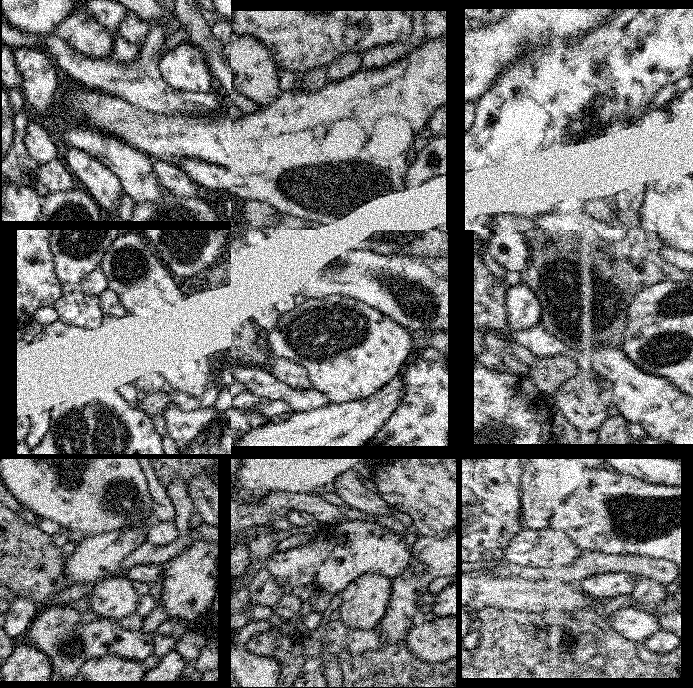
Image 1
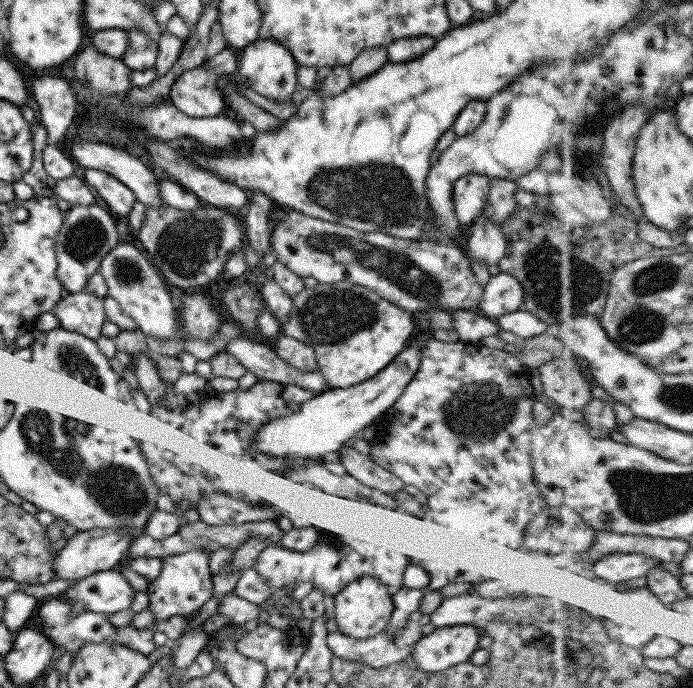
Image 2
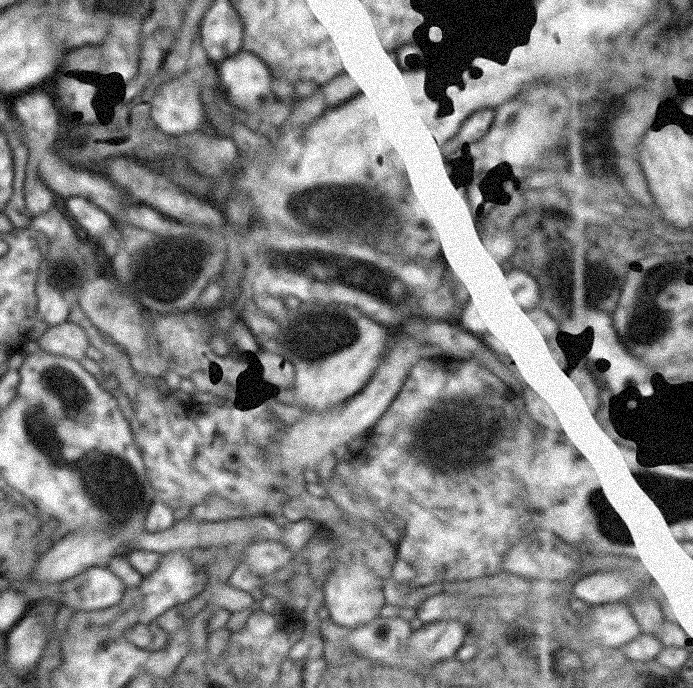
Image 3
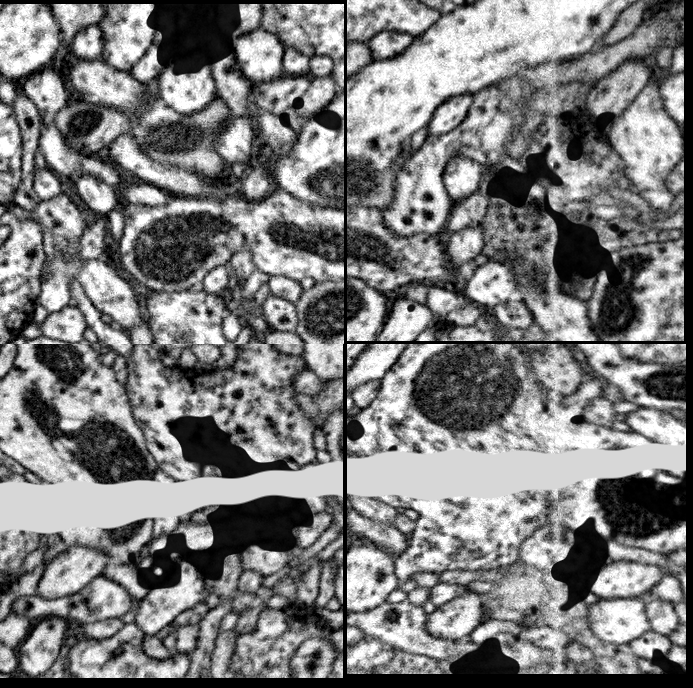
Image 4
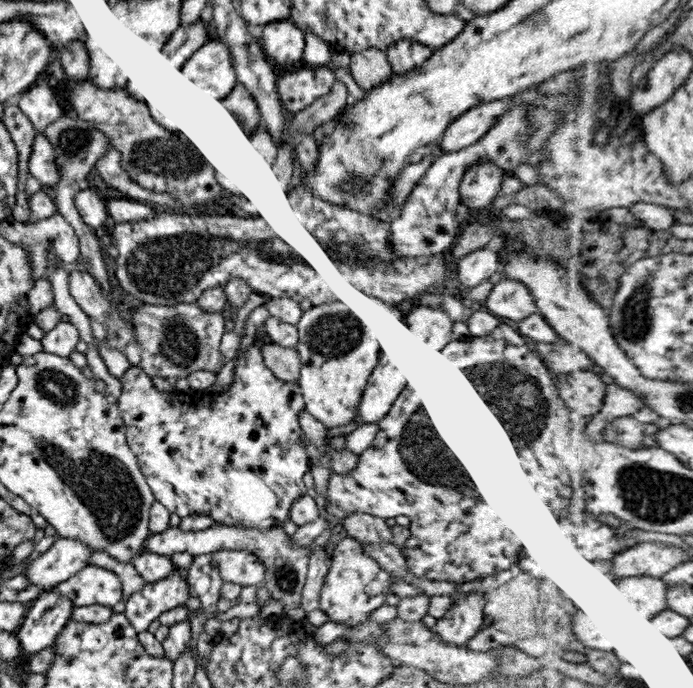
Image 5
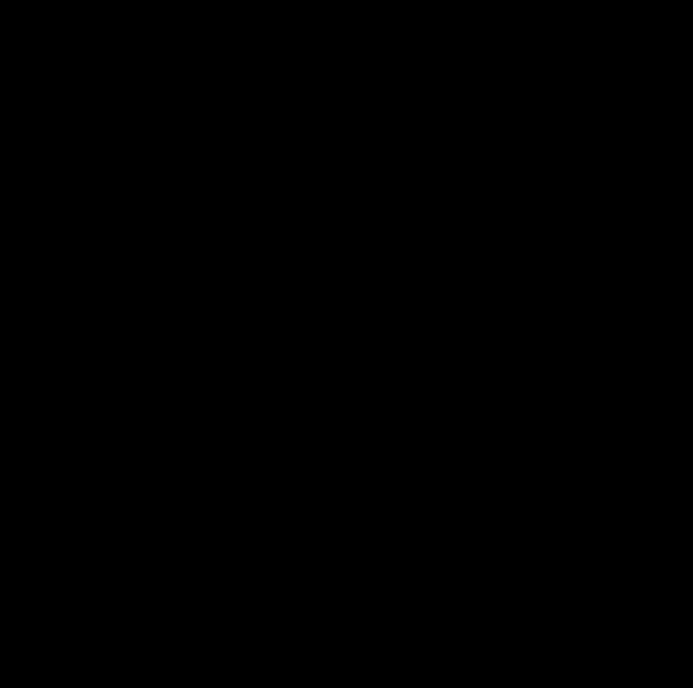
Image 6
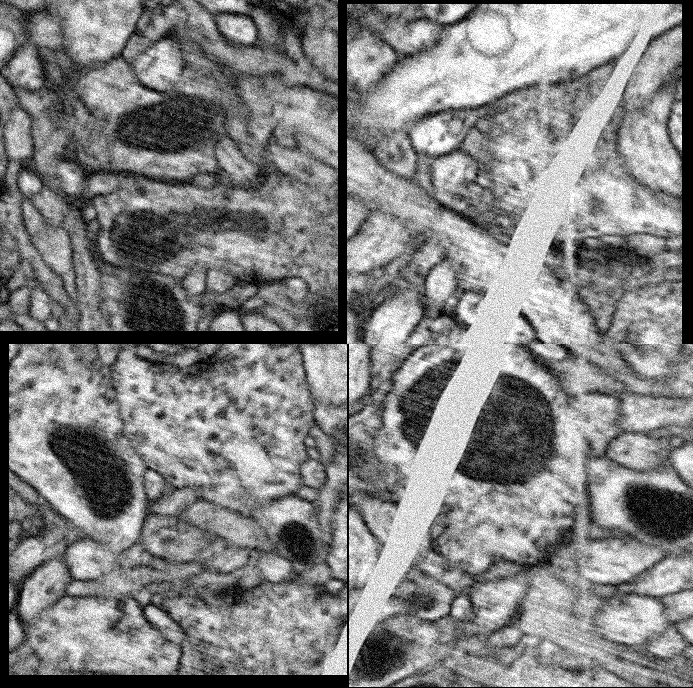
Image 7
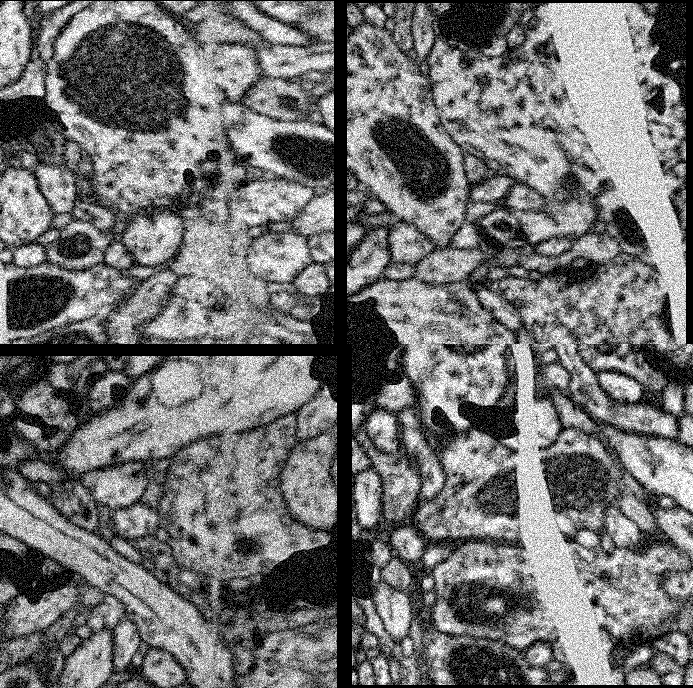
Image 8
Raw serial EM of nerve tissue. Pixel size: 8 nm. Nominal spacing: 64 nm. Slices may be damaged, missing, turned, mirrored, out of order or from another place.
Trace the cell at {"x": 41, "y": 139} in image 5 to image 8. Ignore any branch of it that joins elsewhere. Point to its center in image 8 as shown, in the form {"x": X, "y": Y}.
{"x": 368, "y": 508}

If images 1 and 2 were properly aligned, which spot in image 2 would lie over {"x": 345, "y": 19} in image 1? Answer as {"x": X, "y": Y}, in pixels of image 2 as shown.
{"x": 373, "y": 14}

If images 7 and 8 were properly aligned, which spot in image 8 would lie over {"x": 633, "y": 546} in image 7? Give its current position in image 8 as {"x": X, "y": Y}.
{"x": 281, "y": 188}

